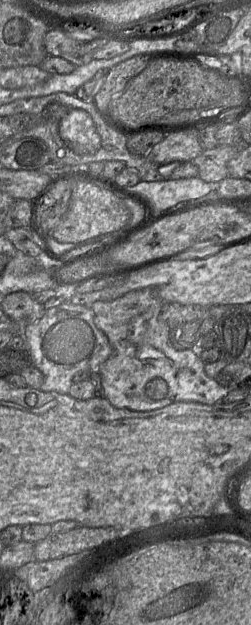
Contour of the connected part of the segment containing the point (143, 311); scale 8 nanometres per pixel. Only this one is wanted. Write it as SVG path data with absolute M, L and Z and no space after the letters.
M143 288L133 290L112 301L96 301L90 308L94 313L94 322L102 330L110 342L112 352L108 359L100 366L99 374L101 377L101 393L114 407L127 408L134 411L151 411L165 407L174 402L198 402L206 405L221 403L222 399L229 393L230 389L220 385L215 379L210 378L204 370L205 363L199 357L195 348L178 350L170 342L170 327L162 318L161 308L163 301L160 299L154 288Z

